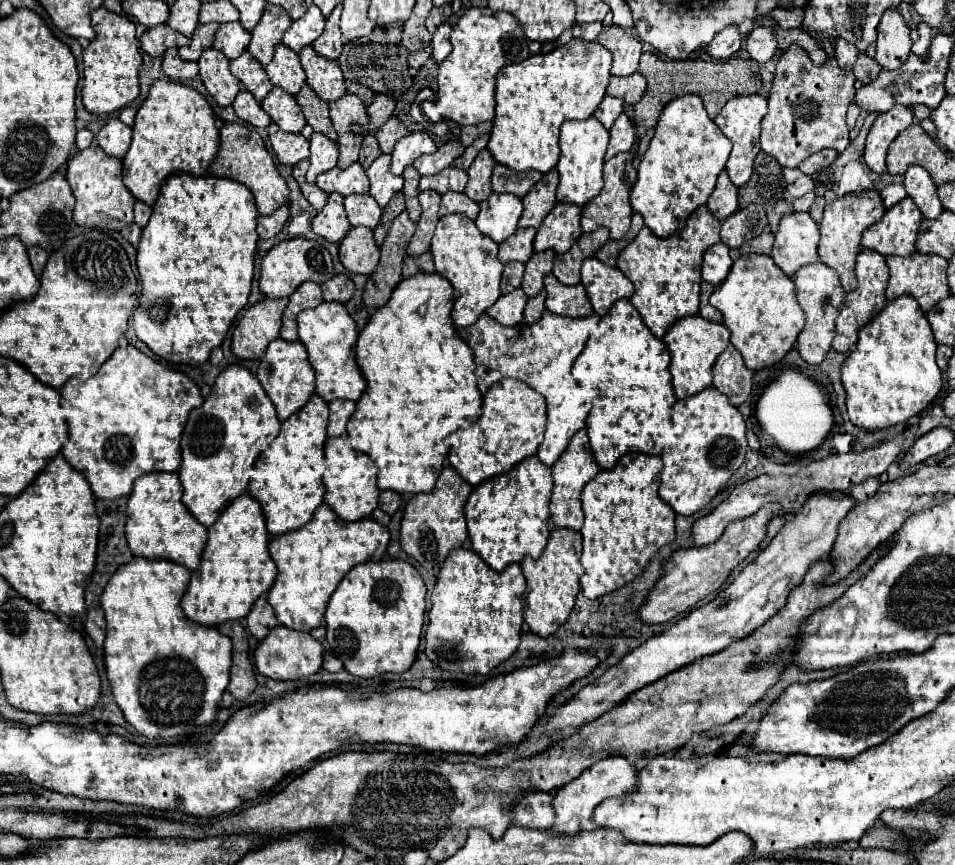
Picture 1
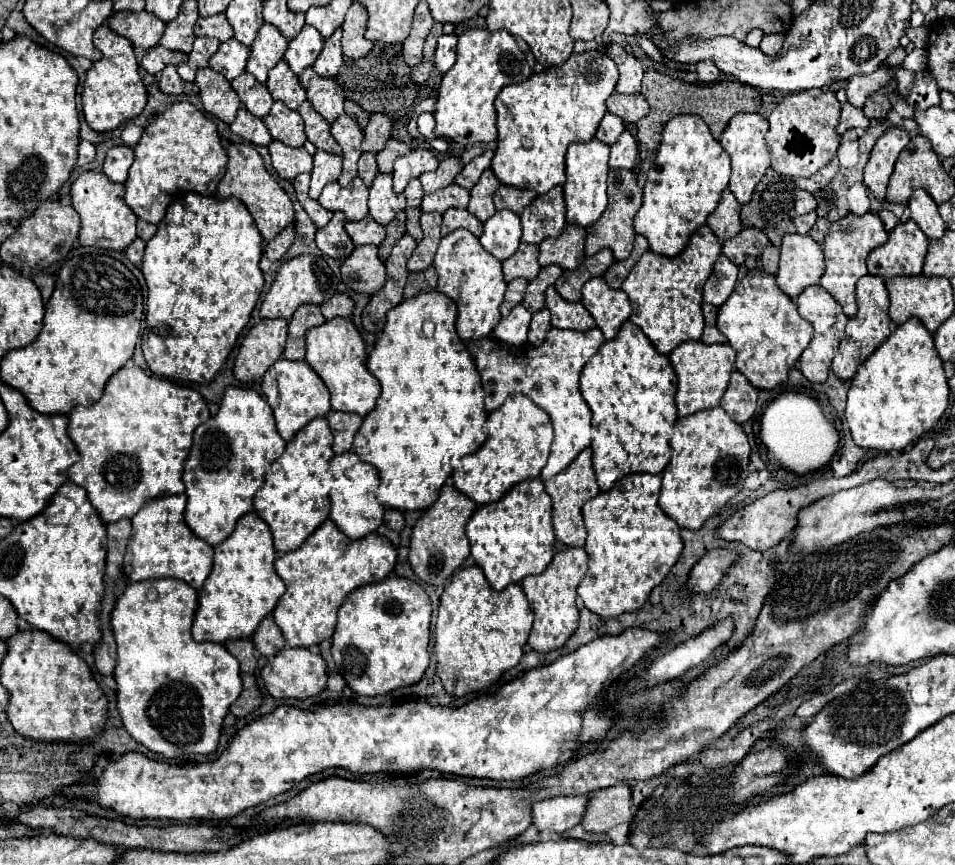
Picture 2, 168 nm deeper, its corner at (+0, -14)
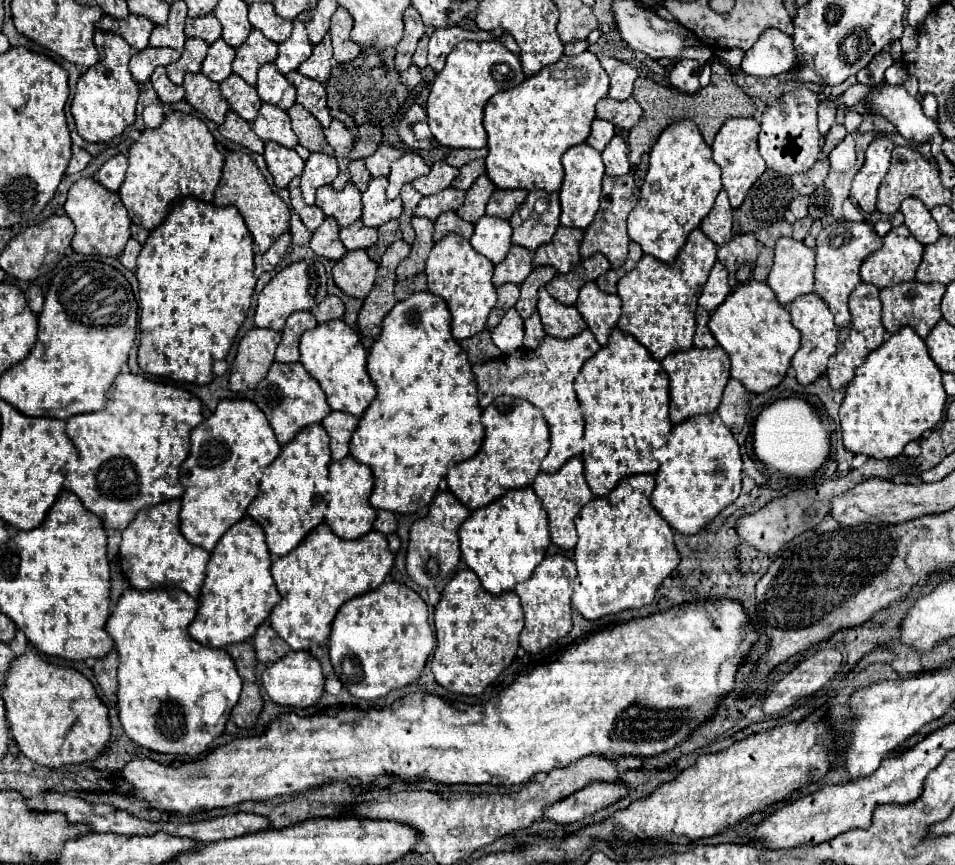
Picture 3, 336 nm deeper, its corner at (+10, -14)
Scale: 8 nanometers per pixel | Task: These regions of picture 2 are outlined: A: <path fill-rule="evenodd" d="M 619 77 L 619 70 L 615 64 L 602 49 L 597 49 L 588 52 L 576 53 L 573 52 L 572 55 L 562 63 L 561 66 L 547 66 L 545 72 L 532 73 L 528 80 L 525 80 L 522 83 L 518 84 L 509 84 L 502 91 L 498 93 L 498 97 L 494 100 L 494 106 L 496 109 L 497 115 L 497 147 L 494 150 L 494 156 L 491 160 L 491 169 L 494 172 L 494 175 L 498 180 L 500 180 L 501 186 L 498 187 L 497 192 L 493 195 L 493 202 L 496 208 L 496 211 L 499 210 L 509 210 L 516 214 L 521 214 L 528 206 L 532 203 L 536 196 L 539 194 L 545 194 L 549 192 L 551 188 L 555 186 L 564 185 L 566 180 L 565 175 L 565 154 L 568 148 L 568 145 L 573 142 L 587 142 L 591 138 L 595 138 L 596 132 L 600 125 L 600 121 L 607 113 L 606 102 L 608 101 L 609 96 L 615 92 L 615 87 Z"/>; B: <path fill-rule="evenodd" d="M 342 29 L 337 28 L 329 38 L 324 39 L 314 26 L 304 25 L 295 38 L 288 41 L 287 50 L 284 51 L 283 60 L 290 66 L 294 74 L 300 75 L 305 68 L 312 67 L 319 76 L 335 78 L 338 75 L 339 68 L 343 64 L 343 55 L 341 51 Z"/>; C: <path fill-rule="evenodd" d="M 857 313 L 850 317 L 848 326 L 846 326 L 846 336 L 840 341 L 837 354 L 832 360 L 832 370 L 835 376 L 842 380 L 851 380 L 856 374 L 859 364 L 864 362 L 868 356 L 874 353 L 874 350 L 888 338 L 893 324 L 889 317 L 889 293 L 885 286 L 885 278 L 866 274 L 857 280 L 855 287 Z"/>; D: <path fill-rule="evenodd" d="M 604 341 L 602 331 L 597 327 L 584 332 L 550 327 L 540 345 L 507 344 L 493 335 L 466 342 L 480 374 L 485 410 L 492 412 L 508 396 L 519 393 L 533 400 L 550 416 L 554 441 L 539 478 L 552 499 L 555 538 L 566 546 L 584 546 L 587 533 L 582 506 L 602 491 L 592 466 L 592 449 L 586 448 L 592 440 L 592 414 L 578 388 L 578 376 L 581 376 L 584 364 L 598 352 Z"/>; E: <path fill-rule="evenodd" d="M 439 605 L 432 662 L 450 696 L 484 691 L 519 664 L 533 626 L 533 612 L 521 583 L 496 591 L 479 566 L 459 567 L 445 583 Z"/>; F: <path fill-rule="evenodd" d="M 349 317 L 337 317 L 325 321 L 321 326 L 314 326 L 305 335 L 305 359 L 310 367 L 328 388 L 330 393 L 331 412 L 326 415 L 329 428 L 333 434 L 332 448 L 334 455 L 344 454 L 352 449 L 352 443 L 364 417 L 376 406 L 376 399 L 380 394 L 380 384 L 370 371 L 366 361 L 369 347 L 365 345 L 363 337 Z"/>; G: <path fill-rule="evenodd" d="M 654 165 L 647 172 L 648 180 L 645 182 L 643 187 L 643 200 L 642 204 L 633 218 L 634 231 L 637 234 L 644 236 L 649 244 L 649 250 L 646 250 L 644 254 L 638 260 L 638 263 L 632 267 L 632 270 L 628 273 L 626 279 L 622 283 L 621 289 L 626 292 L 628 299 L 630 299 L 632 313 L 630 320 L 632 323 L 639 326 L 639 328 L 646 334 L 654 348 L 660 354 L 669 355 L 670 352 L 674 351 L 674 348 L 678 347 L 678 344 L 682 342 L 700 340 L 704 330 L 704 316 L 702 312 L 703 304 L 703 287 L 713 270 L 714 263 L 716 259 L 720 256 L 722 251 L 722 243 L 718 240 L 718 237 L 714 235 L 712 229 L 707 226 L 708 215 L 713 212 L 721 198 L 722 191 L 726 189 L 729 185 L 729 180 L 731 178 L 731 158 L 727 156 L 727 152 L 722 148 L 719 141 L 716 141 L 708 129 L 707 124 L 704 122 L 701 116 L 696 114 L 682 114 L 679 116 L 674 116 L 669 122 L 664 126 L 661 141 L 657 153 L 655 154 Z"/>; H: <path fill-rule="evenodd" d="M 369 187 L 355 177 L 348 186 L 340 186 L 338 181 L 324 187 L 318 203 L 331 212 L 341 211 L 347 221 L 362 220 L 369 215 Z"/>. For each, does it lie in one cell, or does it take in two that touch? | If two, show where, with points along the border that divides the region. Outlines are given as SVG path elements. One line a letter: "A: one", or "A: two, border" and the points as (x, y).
A: two, border (501, 184), (505, 183), (516, 187), (530, 188), (538, 195)
B: two, border (324, 39), (322, 49), (312, 66)
C: one
D: two, border (586, 448), (560, 472), (543, 481)
E: one
F: two, border (331, 411), (352, 411), (363, 418)
G: two, border (706, 223), (691, 234), (687, 244), (676, 255), (662, 255), (649, 248)
H: one

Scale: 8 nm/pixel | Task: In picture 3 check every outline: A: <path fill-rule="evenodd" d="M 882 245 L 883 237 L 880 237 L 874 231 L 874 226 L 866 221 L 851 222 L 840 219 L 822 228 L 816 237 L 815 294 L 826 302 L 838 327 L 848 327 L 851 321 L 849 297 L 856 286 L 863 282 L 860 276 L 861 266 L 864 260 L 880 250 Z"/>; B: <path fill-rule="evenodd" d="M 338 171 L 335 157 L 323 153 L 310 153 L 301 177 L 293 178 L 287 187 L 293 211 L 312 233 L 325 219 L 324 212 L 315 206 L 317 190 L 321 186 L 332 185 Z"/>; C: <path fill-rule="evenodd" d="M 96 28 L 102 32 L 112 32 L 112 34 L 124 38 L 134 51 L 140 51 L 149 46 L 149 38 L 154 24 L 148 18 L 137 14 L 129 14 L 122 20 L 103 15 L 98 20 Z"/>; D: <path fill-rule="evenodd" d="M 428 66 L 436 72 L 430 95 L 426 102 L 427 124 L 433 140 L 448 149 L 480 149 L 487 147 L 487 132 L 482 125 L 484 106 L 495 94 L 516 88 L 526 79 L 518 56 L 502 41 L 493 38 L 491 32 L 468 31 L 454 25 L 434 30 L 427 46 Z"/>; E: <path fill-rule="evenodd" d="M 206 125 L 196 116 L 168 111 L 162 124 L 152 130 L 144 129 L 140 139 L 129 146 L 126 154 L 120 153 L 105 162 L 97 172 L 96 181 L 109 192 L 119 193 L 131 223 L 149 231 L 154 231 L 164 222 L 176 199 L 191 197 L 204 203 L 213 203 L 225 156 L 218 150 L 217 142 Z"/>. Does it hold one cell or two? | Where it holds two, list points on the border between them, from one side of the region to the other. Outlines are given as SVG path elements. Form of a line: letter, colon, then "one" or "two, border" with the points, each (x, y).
A: one
B: two, border (301, 177), (301, 196), (306, 203), (314, 205)
C: one
D: two, border (493, 38), (489, 40), (460, 41), (445, 57), (443, 67), (436, 72)
E: two, border (126, 154), (128, 163), (119, 192)

